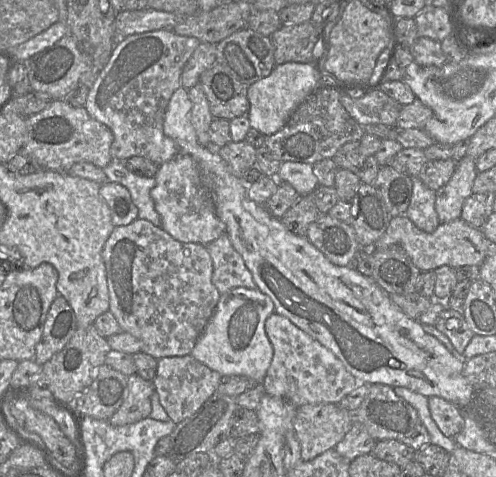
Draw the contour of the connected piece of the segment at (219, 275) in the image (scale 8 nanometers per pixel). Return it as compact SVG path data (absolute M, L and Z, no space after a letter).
M226 233L208 244L207 249L213 261L212 282L221 295L237 287L257 288L251 271Z

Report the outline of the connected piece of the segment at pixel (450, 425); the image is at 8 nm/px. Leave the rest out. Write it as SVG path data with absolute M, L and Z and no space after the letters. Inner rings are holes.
M430 397L428 405L431 417L442 434L455 438L464 426L463 411L441 397Z

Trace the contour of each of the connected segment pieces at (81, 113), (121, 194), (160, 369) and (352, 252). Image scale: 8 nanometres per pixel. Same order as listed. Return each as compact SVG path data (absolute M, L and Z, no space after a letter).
M53 100L43 111L25 118L25 140L19 152L25 152L34 158L41 170L68 173L69 169L78 162L90 162L103 169L113 160L111 155L111 145L114 141L112 130L93 118L85 107L74 108L62 100Z
M106 181L100 186L100 195L110 209L115 227L129 225L138 219L138 207L133 203L125 186Z
M192 355L164 357L158 360L153 380L159 400L171 420L178 424L193 415L217 391L222 376Z
M323 214L306 232L307 239L333 264L350 266L361 249L351 224Z

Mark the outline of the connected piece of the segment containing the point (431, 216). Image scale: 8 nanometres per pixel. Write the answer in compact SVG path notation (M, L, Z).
M413 178L413 193L405 215L421 230L432 233L440 225L435 209L436 191Z

